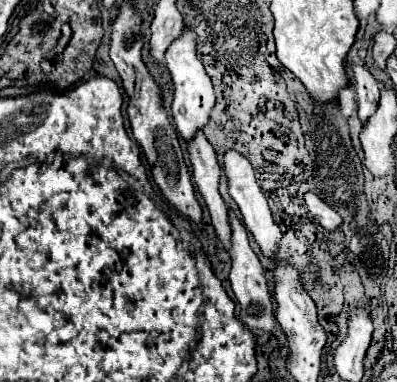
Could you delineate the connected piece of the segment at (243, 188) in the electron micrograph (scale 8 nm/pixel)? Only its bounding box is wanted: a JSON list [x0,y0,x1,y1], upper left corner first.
[224,150,282,258]

